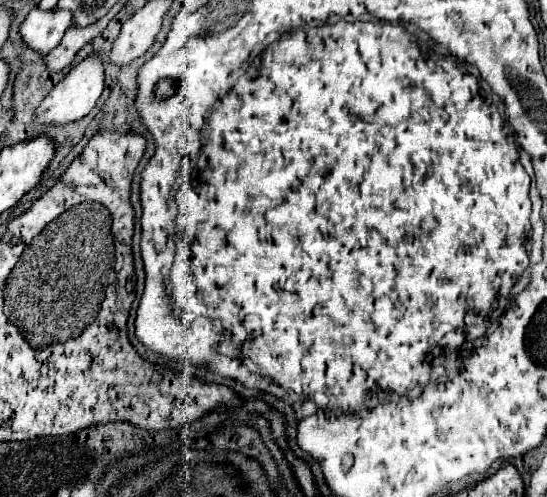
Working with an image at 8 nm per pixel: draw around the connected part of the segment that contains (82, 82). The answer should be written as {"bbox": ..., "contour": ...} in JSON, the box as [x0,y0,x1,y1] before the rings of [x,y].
{"bbox":[37,52,105,130],"contour":[[[93,52],[85,60],[81,60],[75,68],[71,68],[63,76],[63,80],[45,96],[45,100],[37,108],[37,124],[43,126],[43,130],[47,130],[49,126],[75,122],[75,120],[87,116],[93,110],[93,106],[97,104],[103,90],[105,90],[105,64],[101,60],[101,54]]]}

